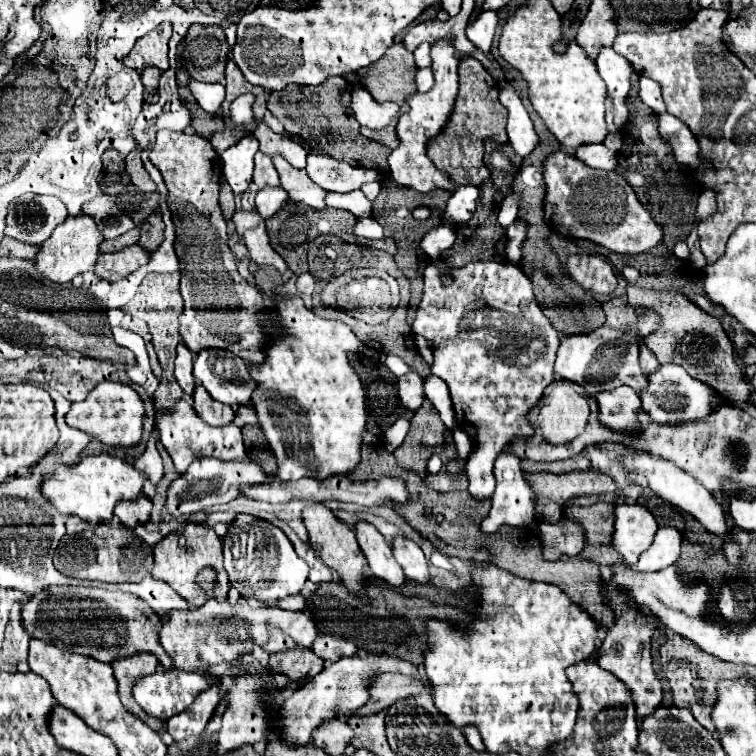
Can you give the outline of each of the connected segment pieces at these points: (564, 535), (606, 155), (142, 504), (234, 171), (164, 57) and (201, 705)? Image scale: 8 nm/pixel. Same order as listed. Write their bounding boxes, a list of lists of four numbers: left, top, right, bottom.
[[540,518,584,560],[576,144,616,170],[114,494,152,528],[220,136,258,196],[124,22,172,72],[168,686,220,740]]

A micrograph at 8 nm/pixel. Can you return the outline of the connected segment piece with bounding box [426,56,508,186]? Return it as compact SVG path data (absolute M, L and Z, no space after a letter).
M468 56L460 62L460 90L454 102L454 110L450 114L450 120L442 128L442 132L428 140L426 150L430 160L438 170L444 170L454 180L460 180L460 184L472 184L480 186L490 174L488 172L474 172L478 160L484 156L484 140L492 138L496 142L506 142L506 108L498 102L498 92L492 92L496 86L494 78L482 68L482 64Z

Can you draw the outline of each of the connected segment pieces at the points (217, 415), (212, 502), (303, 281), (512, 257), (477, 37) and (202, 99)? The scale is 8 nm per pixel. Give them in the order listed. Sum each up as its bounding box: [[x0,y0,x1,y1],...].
[[194,384,234,426],[166,458,266,518],[296,274,314,296],[506,220,526,262],[466,12,498,52],[188,80,224,114]]

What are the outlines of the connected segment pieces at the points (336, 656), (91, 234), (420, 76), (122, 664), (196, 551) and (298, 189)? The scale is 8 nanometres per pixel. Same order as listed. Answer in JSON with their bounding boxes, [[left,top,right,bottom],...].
[[312,634,358,662],[34,216,102,286],[416,68,433,92],[110,652,158,704],[152,522,230,606],[272,154,324,210]]

